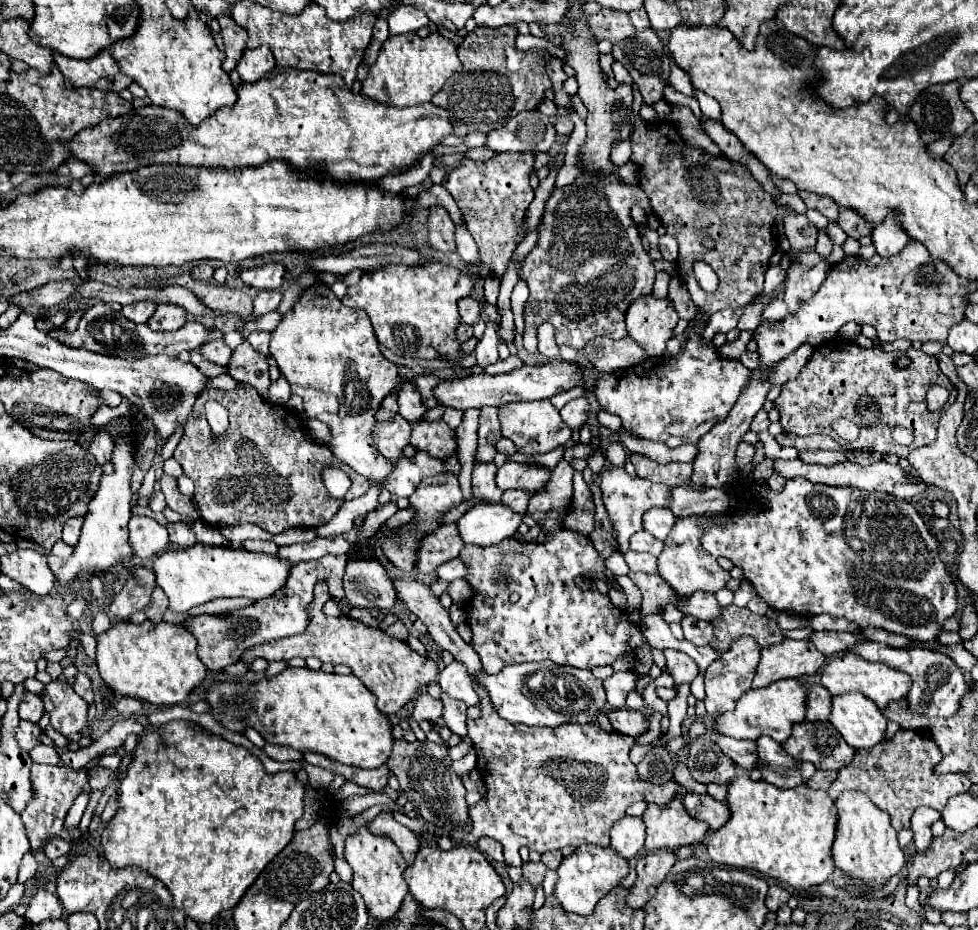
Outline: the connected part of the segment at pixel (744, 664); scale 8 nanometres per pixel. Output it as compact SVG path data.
M738 638L738 642L730 646L730 650L722 652L720 658L708 666L704 677L706 696L703 701L712 718L716 718L718 714L724 714L726 710L734 710L738 698L746 690L750 690L758 660L760 660L760 646L752 638Z

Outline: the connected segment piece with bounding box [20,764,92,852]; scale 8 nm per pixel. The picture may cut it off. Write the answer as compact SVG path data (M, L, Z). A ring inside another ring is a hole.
M32 764L30 780L34 786L34 798L30 800L30 806L26 806L26 810L20 812L20 818L24 822L26 838L30 840L30 850L34 852L34 850L42 848L50 838L60 836L66 814L68 814L70 806L74 804L76 796L80 796L82 792L92 794L92 788L88 784L88 770L86 768L74 770L70 766L60 766L60 764L56 764L56 766Z

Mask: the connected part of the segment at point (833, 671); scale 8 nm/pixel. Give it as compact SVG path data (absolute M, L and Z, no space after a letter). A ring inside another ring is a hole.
M844 654L844 656L836 656L832 658L824 670L822 670L822 686L826 686L830 690L830 694L838 696L838 694L846 694L846 692L860 692L864 696L868 696L872 702L876 702L882 710L894 702L894 700L902 700L908 696L910 692L910 676L892 670L890 666L882 664L882 662L864 662L862 658L856 658L854 654Z

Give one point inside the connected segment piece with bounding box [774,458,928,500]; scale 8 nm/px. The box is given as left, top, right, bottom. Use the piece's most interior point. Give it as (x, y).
(883, 477)

